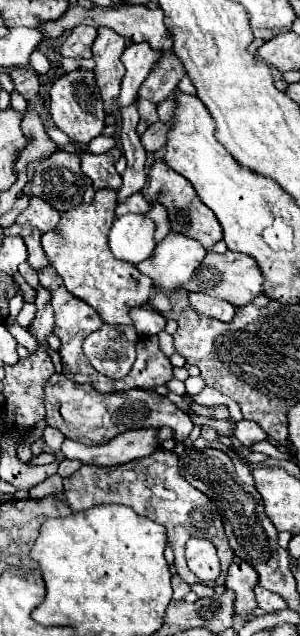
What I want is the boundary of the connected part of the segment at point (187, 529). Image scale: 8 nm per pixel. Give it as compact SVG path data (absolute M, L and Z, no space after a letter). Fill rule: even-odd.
M158 449L156 453L152 453L146 459L136 459L130 461L126 465L120 467L96 467L96 465L82 465L74 475L64 479L64 495L70 503L70 509L74 513L78 511L86 511L94 505L106 505L106 503L118 503L118 505L126 505L132 507L136 513L140 513L140 509L144 509L144 517L160 523L166 527L168 533L168 541L174 547L174 555L176 555L176 569L178 575L186 581L186 583L198 583L198 577L188 569L186 559L184 559L184 545L190 537L204 537L210 539L216 549L218 549L218 557L222 561L222 573L218 577L216 583L224 583L226 581L226 573L228 573L228 565L234 557L228 539L224 535L224 527L222 527L222 517L216 509L216 505L198 489L194 489L182 475L178 469L178 455L170 453L166 449Z

